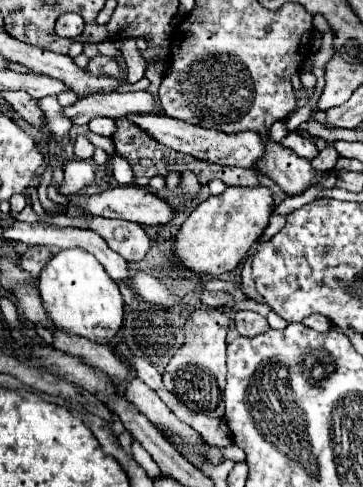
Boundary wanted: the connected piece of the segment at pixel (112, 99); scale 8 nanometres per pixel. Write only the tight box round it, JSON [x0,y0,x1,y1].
[63,90,161,126]

